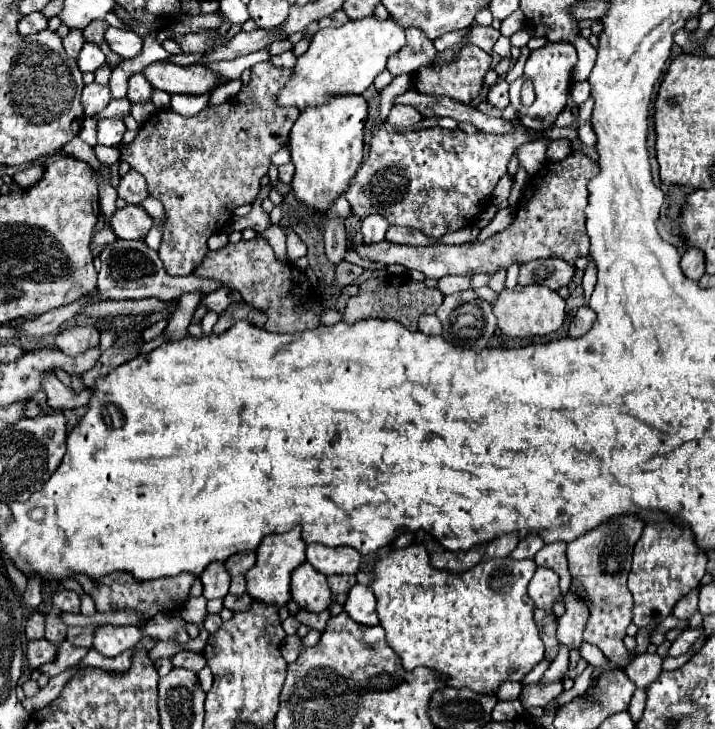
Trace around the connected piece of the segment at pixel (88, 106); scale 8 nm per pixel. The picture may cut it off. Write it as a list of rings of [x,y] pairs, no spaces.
[[[89,83],[89,85],[85,85],[81,103],[83,103],[83,109],[85,109],[85,115],[87,115],[87,117],[95,117],[97,113],[101,113],[101,111],[107,107],[109,101],[111,101],[109,87],[99,85],[99,83]]]

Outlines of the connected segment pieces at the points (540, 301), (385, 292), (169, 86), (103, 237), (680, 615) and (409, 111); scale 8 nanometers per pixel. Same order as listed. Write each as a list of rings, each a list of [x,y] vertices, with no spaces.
[[[527,285],[527,287],[515,287],[505,289],[495,305],[493,313],[499,319],[499,329],[507,337],[535,337],[535,335],[549,335],[557,331],[565,321],[565,301],[559,297],[557,291],[551,291],[543,285]]]
[[[407,273],[405,275],[381,275],[381,277],[371,277],[359,285],[359,293],[355,297],[349,297],[347,307],[343,311],[343,321],[345,323],[355,323],[361,319],[393,319],[403,323],[409,331],[417,331],[417,319],[425,313],[435,313],[437,307],[443,303],[443,295],[439,289],[429,289],[425,283],[413,281]]]
[[[167,61],[153,63],[143,69],[143,75],[155,89],[167,93],[185,93],[185,95],[205,95],[227,83],[215,71],[205,65],[173,65]]]
[[[103,227],[96,235],[93,236],[90,249],[93,258],[99,256],[98,248],[104,244],[109,244],[116,240],[116,235],[114,237],[114,232],[111,227]]]
[[[693,589],[689,595],[685,595],[673,609],[673,615],[677,619],[689,619],[697,611],[697,593],[699,589]]]
[[[397,105],[391,109],[391,113],[387,117],[387,125],[393,129],[409,129],[415,123],[419,123],[421,119],[423,119],[423,115],[417,109],[407,107],[407,105]]]

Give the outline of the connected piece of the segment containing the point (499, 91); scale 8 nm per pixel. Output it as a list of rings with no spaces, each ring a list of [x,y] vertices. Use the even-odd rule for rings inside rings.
[[[497,81],[487,93],[487,101],[497,109],[505,109],[509,105],[509,83]]]

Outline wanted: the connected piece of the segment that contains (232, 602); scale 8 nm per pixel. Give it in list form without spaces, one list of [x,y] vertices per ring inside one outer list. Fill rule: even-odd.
[[[245,593],[245,595],[241,595],[241,597],[227,595],[227,597],[223,599],[223,603],[225,603],[225,607],[227,607],[229,611],[239,613],[239,611],[243,611],[243,609],[249,609],[249,607],[251,607],[251,597],[249,597],[247,593]]]

